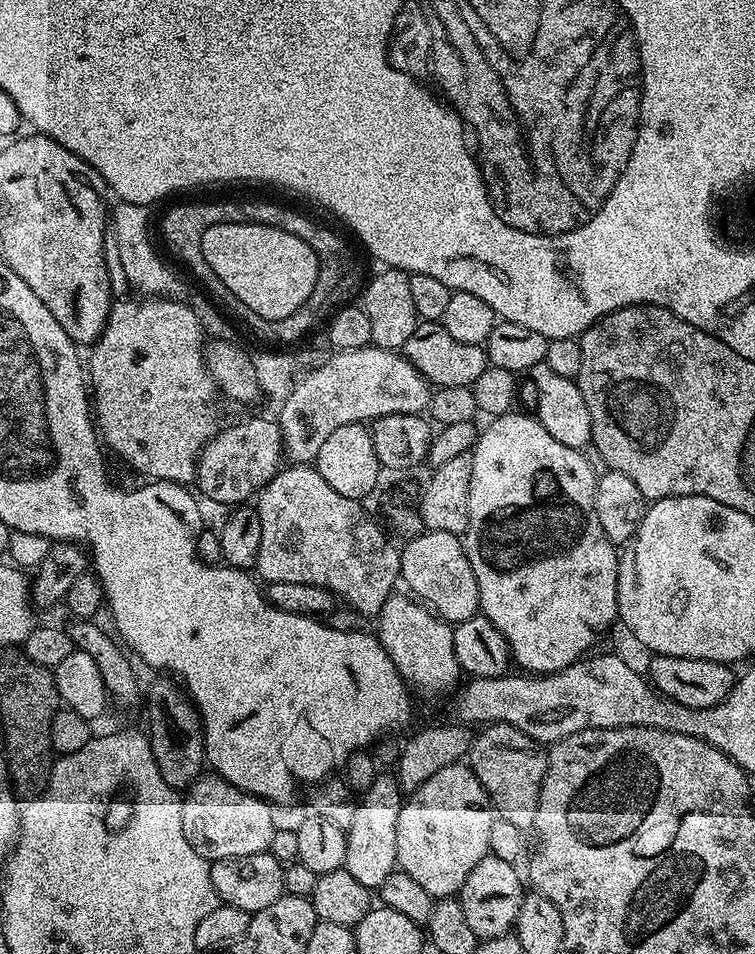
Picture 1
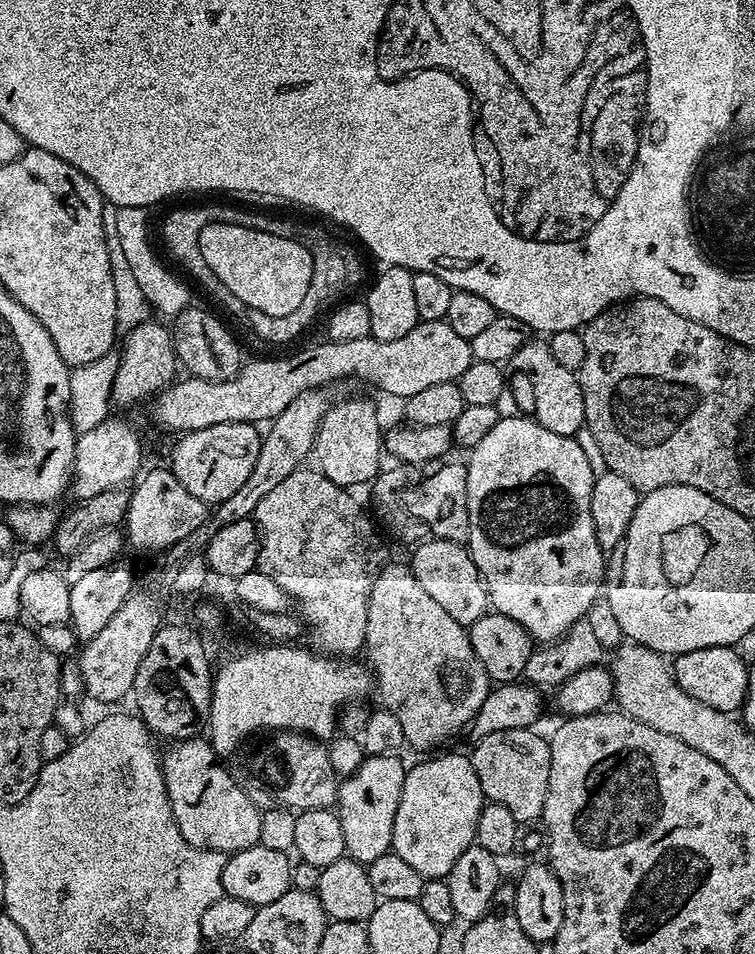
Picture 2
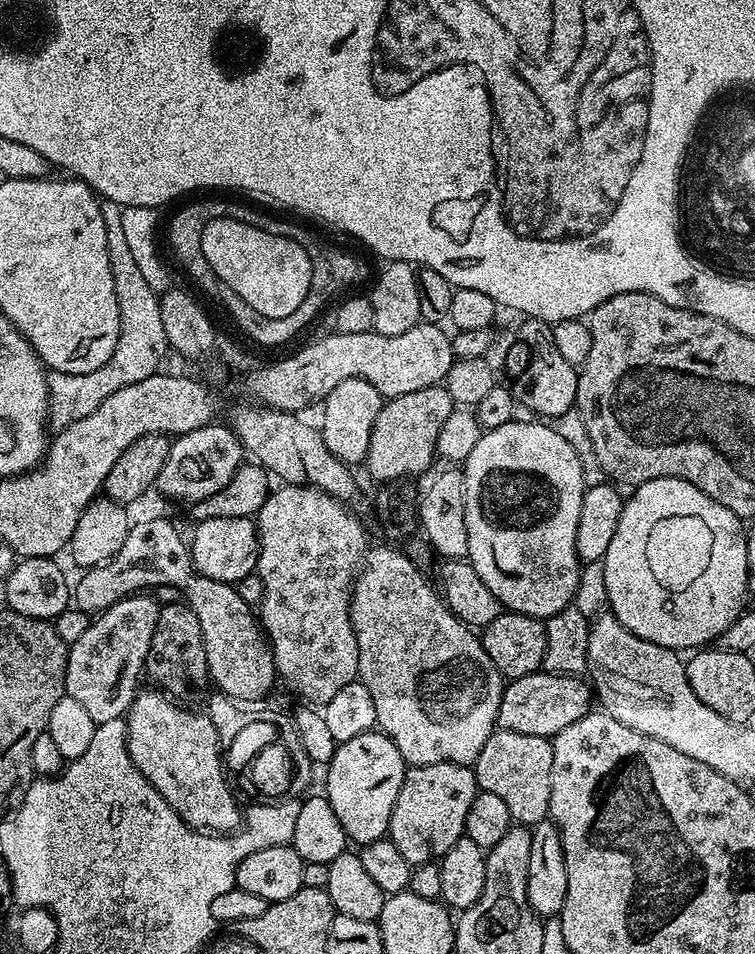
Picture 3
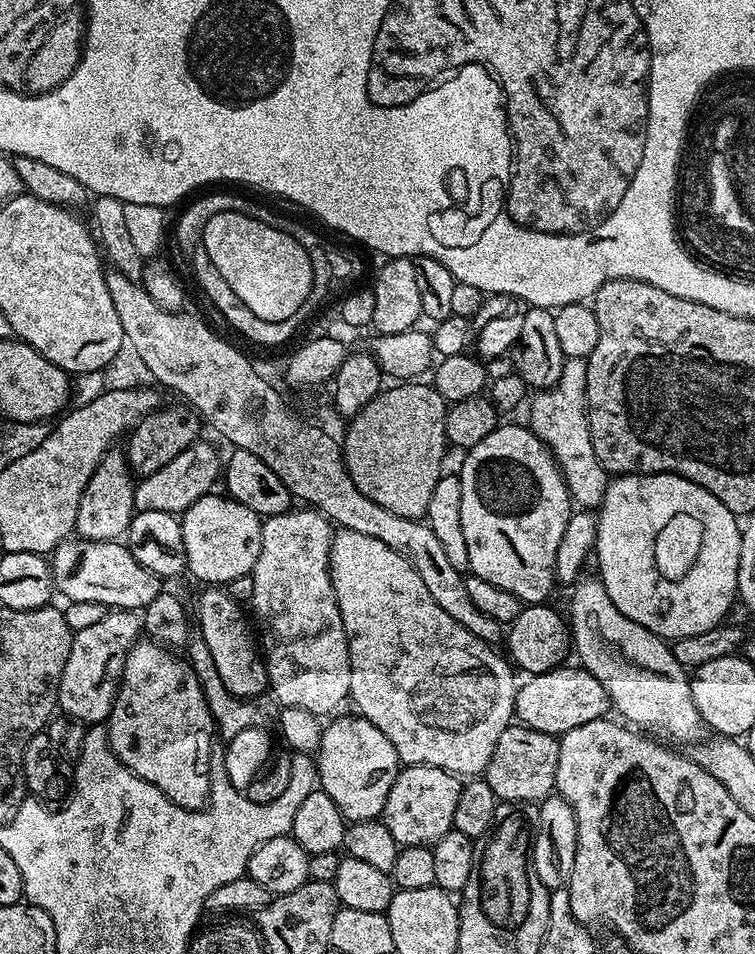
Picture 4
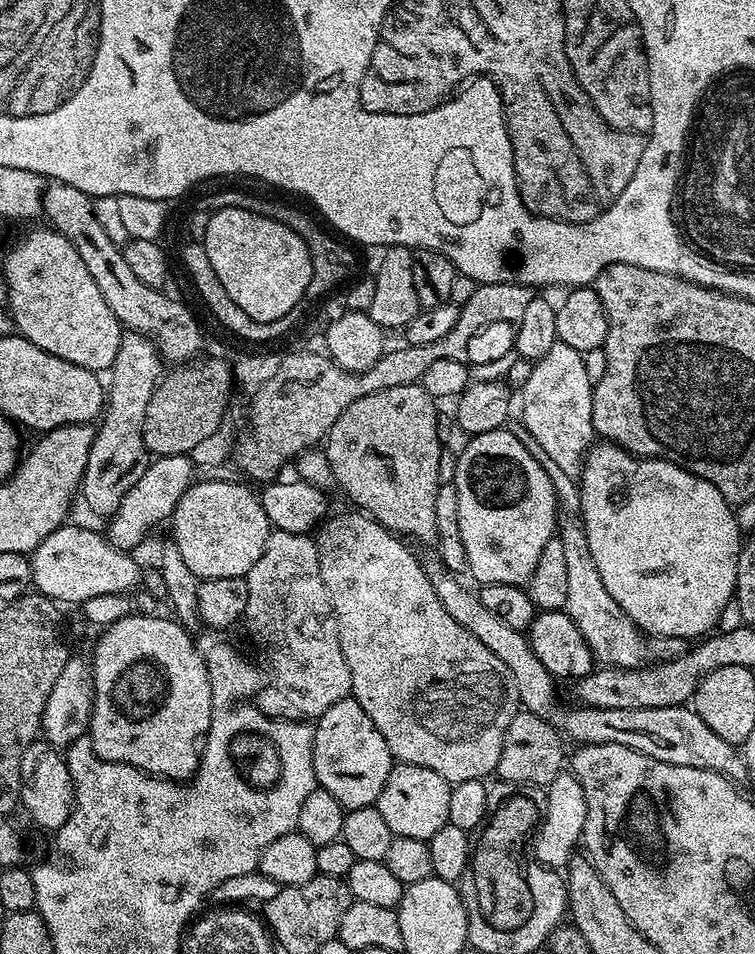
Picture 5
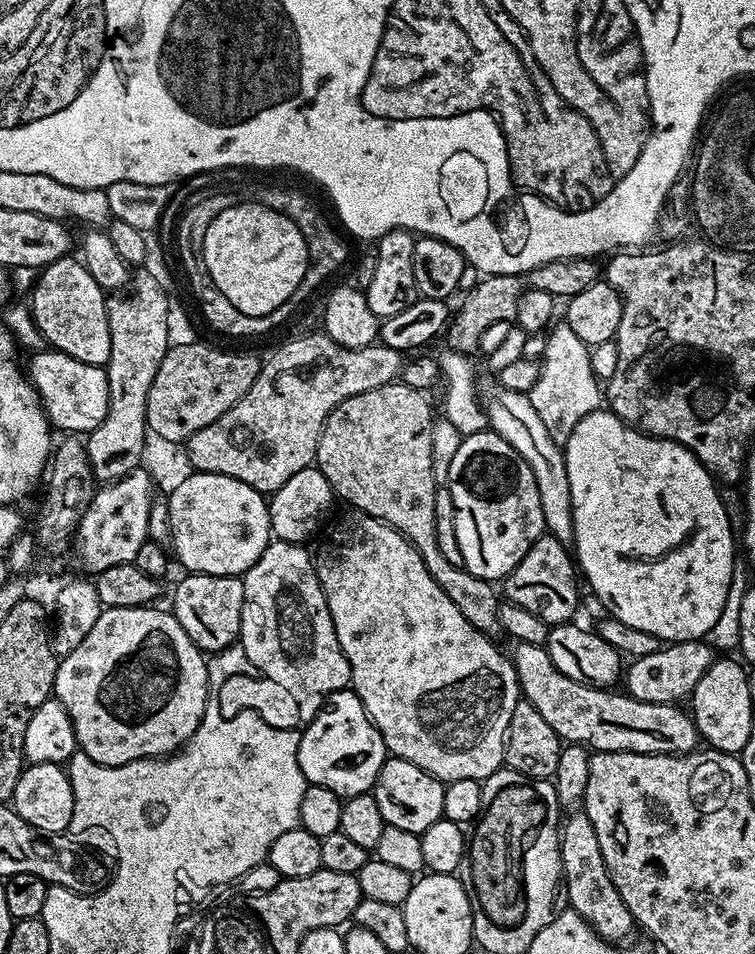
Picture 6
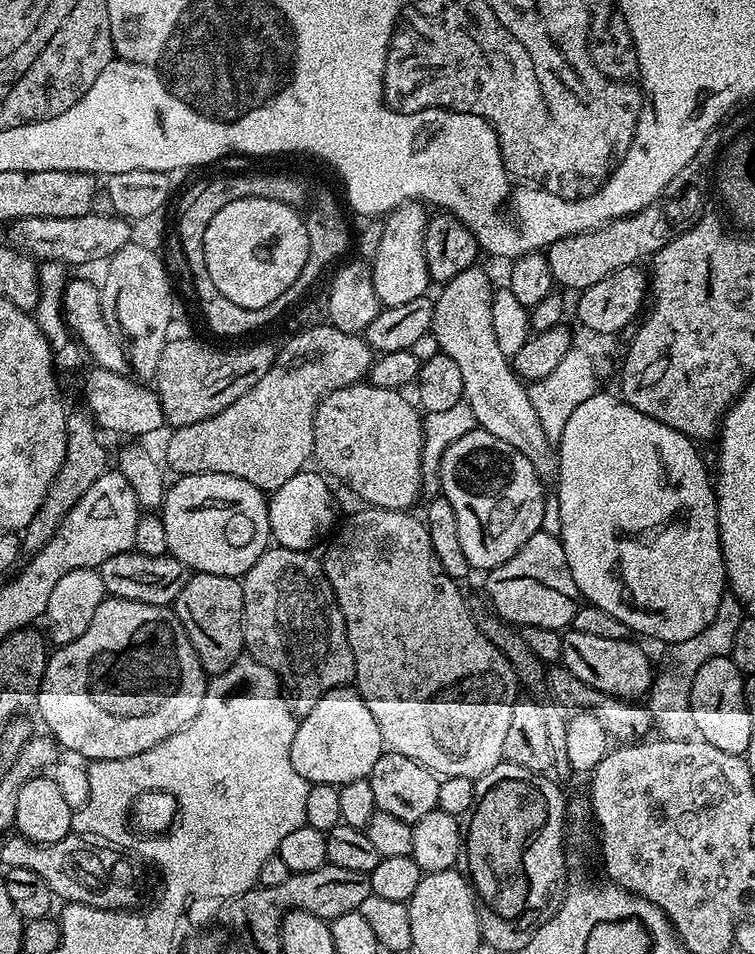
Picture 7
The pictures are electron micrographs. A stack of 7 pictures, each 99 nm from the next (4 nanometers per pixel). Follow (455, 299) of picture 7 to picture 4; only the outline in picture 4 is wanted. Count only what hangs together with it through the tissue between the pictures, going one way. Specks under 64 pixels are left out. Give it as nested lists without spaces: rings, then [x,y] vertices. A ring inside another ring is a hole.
[[[581,579],[571,592],[570,644],[574,656],[602,682],[611,707],[615,711],[617,708],[629,725],[653,728],[672,740],[681,740],[685,746],[705,739],[706,725],[698,714],[698,706],[694,706],[689,673],[674,658],[669,641],[626,618],[610,602],[610,594],[606,594],[606,586],[600,579]]]

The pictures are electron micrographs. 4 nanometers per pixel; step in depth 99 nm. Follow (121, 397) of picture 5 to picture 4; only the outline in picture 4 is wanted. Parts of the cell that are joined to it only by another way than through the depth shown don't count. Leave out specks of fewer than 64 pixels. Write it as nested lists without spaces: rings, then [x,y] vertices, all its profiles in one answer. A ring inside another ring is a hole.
[[[110,450],[98,462],[86,490],[82,490],[82,502],[78,502],[78,518],[75,535],[81,540],[106,542],[120,540],[127,533],[132,517],[136,515],[136,489],[134,473],[128,467],[128,457],[123,451]]]

